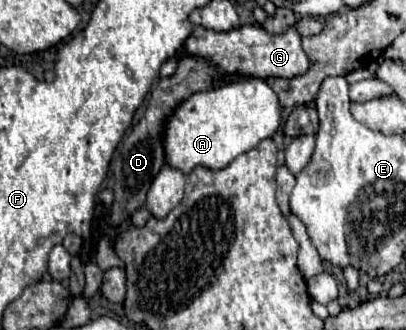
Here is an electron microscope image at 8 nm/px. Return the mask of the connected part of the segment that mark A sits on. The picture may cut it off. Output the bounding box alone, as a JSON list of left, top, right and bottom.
[165,78,283,174]

